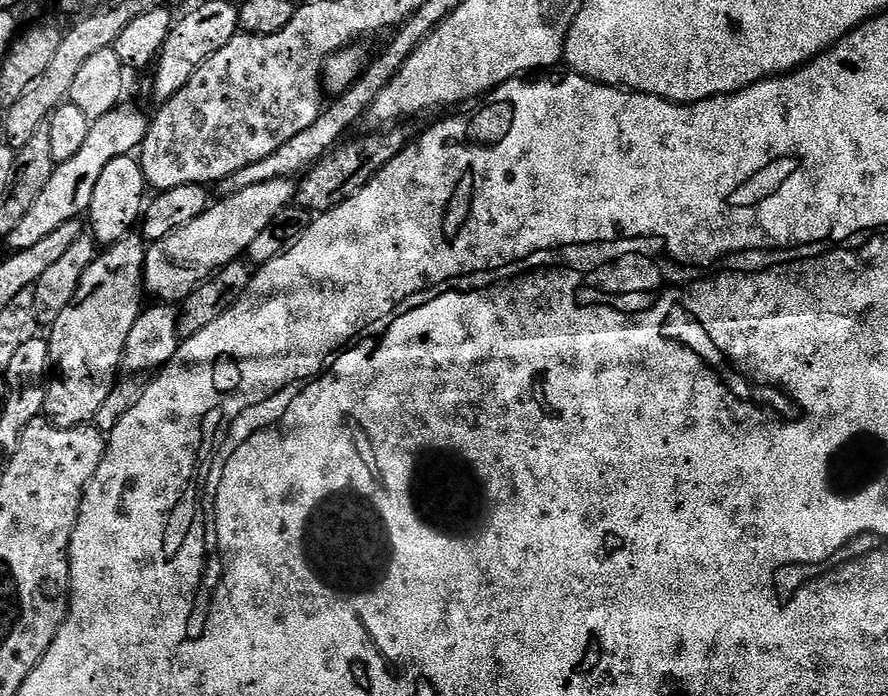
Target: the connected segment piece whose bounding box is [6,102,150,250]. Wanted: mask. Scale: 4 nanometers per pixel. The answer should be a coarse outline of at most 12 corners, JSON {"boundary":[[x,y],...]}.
{"boundary":[[132,102],[92,121],[6,238],[42,242],[83,217],[102,170],[133,155],[149,123]]}

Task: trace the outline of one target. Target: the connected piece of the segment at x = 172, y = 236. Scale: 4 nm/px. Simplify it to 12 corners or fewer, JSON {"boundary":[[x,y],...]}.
{"boundary":[[295,179],[246,186],[151,241],[144,287],[183,302],[295,201]]}

